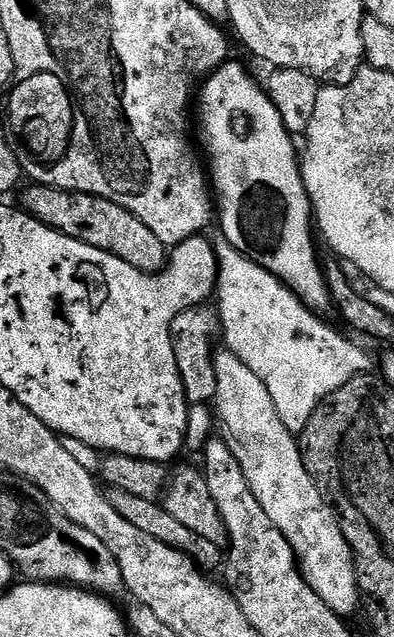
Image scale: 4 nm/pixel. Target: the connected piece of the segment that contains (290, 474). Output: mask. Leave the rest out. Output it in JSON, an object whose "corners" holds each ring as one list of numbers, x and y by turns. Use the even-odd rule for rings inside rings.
{"corners":[[229,351,215,352,212,360,216,375,216,391,212,402,212,413,216,418,217,428,222,428,220,440,226,444,228,451,236,459,252,495,264,509,264,515,282,533,284,539,294,553,296,568,301,573,303,580,320,600,325,603,335,615,341,619,348,619,354,612,360,609,360,594,358,592,358,577,354,574,354,554,350,552,350,545,344,539,342,526,329,501,323,497,314,480,308,475,308,471,302,462,302,451,295,434,280,419,276,407,272,403,272,397,252,375,240,359]]}

